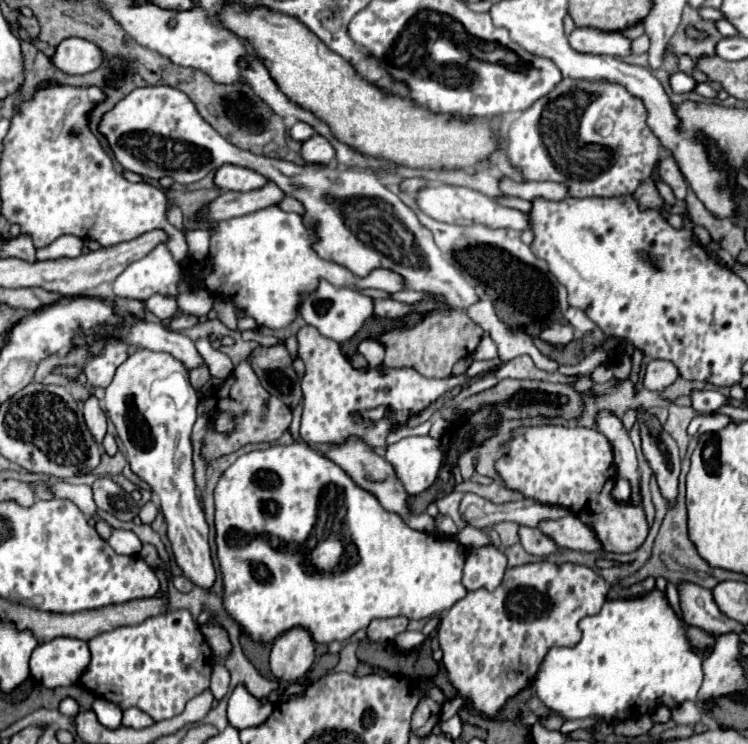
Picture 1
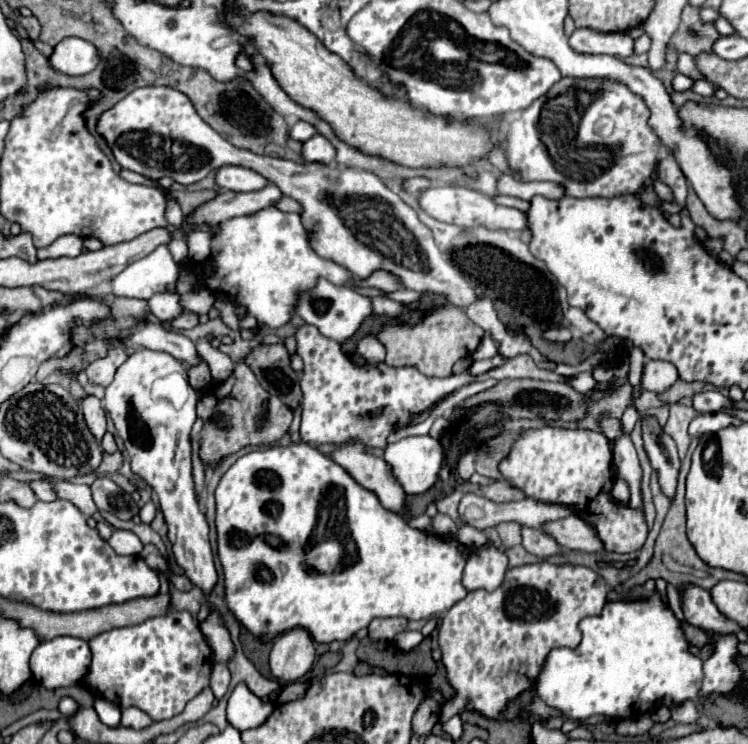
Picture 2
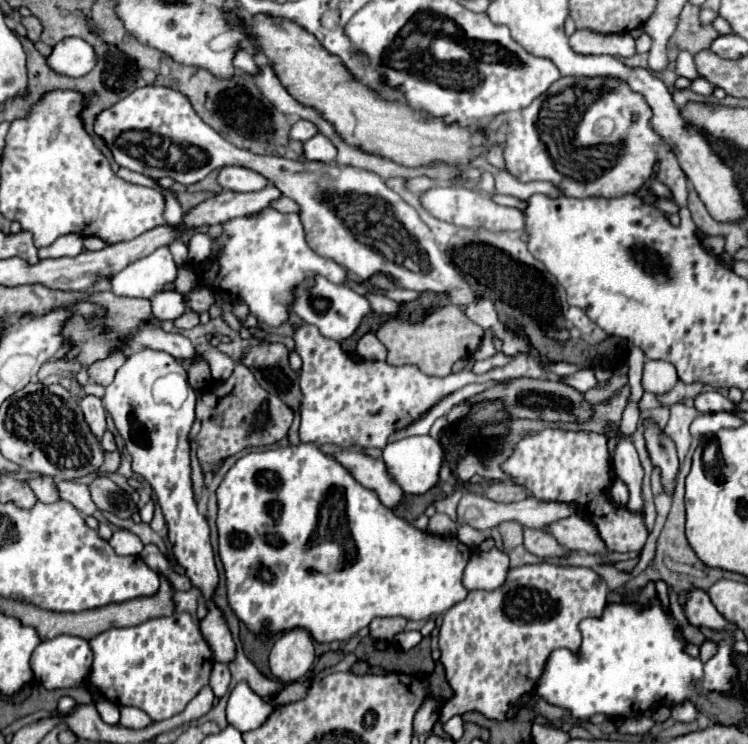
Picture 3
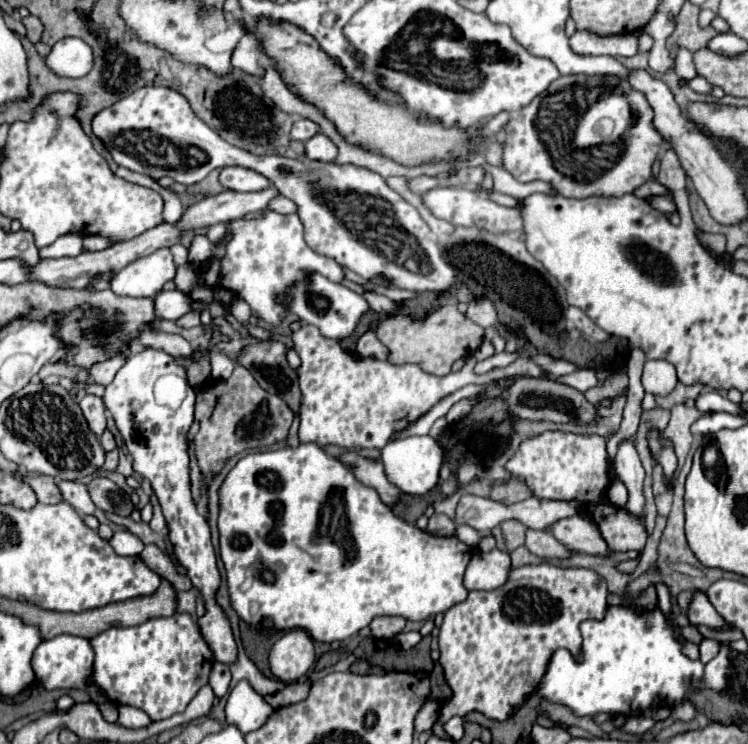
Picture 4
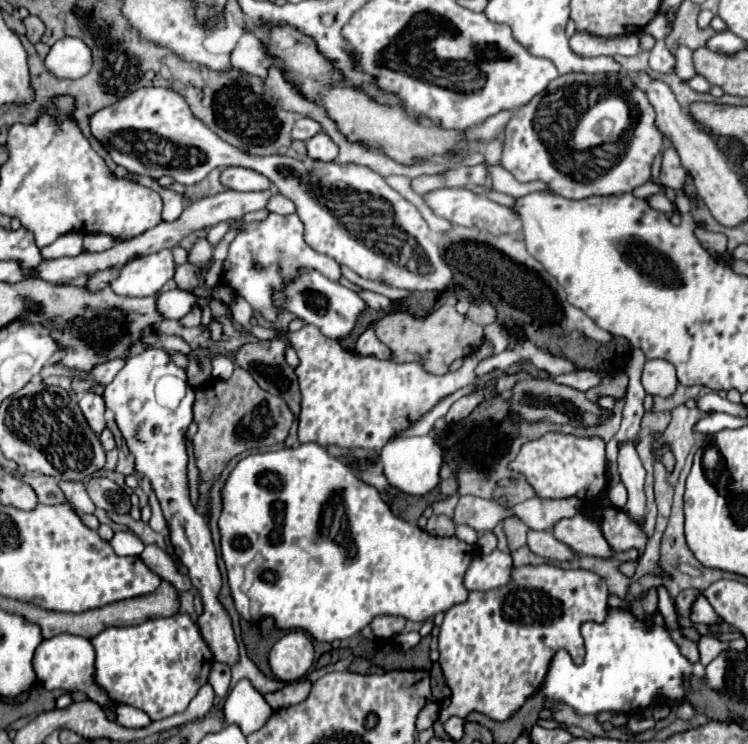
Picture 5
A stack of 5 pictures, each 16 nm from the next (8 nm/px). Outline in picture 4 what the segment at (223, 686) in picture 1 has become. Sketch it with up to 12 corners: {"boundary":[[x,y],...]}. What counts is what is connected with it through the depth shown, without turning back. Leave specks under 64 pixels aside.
{"boundary":[[214,662],[210,686],[218,698],[228,693],[230,668]]}

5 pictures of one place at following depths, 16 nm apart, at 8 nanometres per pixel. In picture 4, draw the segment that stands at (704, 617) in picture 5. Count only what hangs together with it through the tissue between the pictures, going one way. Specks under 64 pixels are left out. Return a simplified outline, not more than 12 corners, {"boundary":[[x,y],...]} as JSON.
{"boundary":[[702,590],[692,594],[688,620],[694,626],[722,630],[726,620]]}

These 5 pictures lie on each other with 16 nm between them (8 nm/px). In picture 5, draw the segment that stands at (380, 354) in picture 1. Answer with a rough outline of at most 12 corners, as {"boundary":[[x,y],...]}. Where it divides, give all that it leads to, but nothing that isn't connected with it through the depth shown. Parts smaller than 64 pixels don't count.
{"boundary":[[372,326],[358,338],[362,356],[390,358],[390,350],[376,338]]}

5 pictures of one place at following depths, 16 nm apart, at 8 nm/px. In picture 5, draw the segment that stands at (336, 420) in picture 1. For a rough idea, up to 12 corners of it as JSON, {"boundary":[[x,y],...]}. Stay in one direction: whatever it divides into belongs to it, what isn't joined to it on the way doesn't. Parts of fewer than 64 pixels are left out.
{"boundary":[[316,326],[300,356],[300,442],[380,450],[476,356],[428,374],[344,350]]}

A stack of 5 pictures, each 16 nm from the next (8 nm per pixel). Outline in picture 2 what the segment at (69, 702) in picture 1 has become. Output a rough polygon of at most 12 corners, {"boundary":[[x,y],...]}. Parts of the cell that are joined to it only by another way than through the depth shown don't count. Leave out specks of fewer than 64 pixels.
{"boundary":[[71,697],[59,702],[58,710],[64,716],[74,716],[78,704]]}

